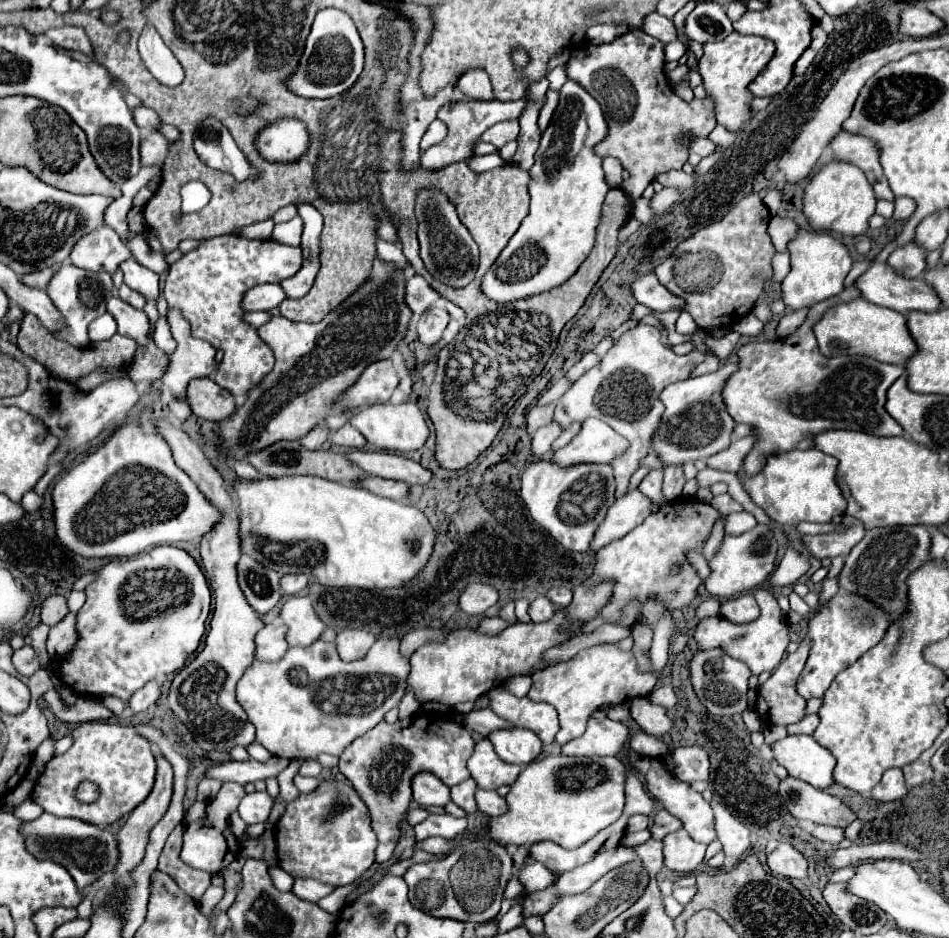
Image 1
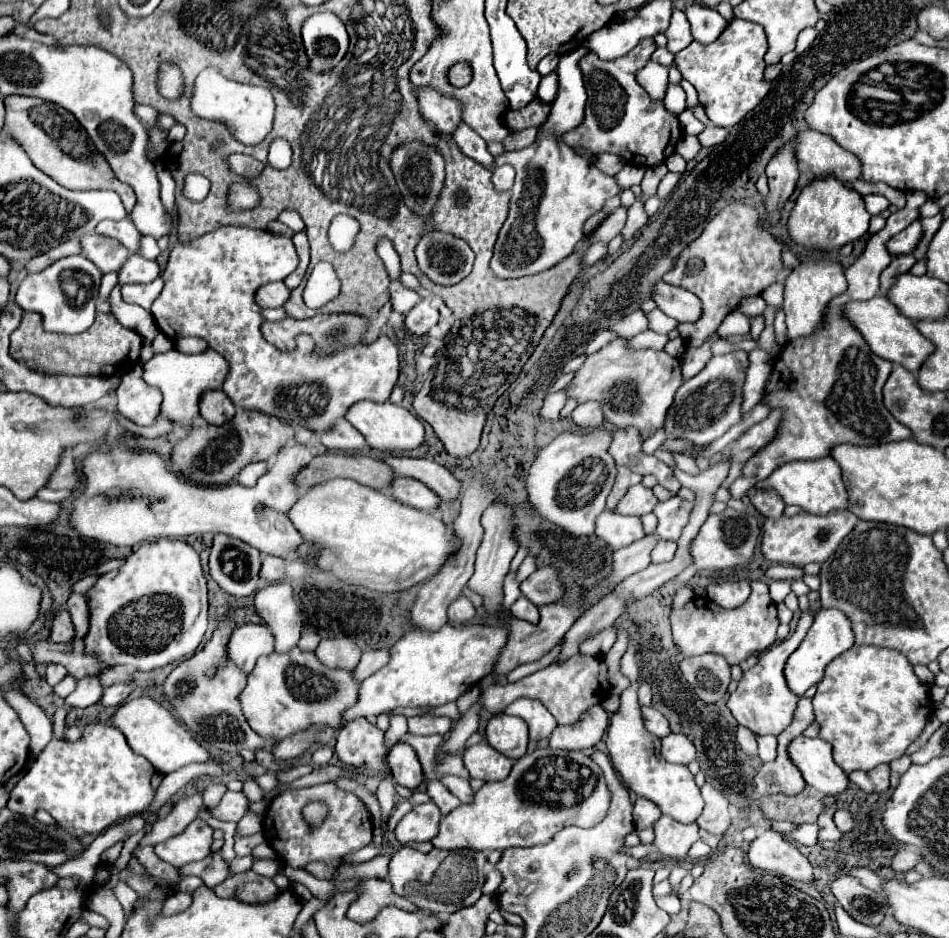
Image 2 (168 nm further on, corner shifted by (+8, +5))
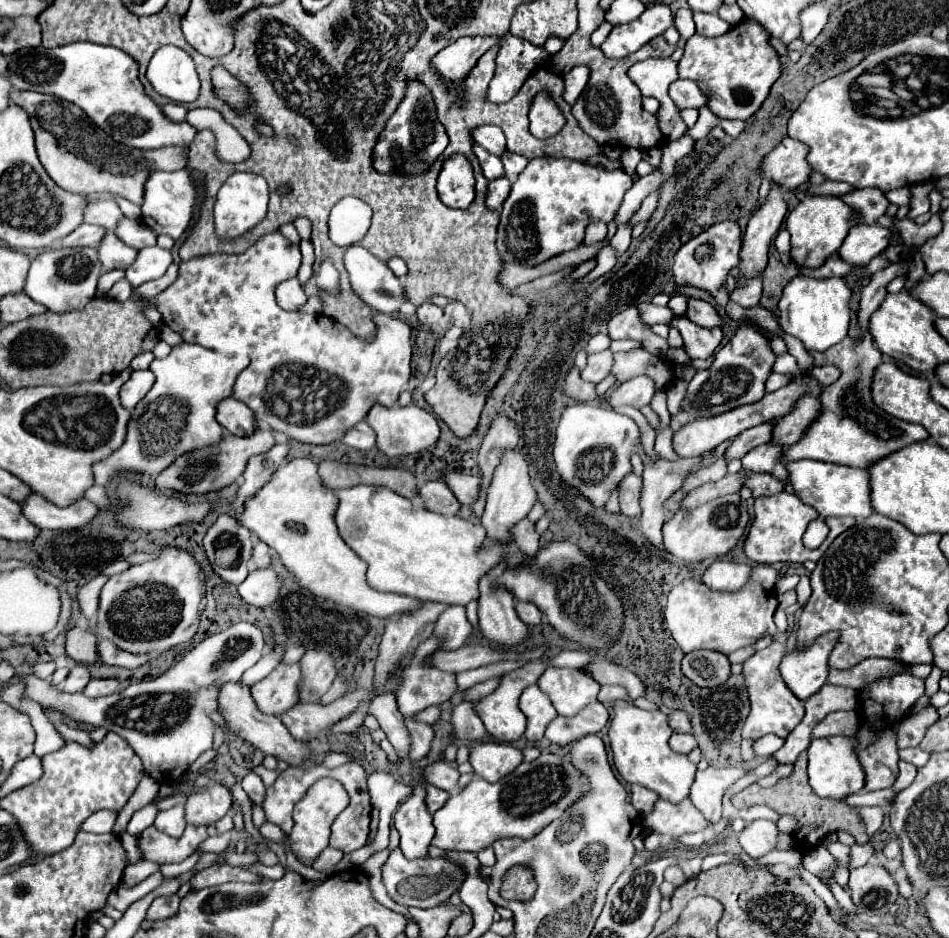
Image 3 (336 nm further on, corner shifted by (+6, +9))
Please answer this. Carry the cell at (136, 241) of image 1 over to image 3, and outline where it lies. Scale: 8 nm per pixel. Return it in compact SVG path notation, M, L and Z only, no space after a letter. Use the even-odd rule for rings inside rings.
M113 200L91 202L87 212L85 212L85 222L87 224L95 224L95 226L101 226L105 230L115 230L119 226L121 218L123 218L123 214Z

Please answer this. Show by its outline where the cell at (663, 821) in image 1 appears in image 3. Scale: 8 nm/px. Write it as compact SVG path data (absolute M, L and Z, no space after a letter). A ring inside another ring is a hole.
M637 784L631 786L631 804L643 818L653 812L653 806L657 800L659 800L659 796L653 790L647 790L647 788L637 786Z

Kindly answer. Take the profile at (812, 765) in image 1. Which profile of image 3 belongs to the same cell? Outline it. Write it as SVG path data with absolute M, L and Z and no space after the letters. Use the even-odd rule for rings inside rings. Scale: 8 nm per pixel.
M831 736L831 738L813 738L807 748L809 758L809 784L813 792L821 798L835 798L843 800L845 796L859 792L863 788L863 768L857 760L857 754L853 752L855 742L845 736Z

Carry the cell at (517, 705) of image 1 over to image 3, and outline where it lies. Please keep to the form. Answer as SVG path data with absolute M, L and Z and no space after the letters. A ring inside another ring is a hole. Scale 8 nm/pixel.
M533 684L533 686L523 690L523 694L519 698L519 708L527 716L525 738L533 740L533 742L541 740L543 734L545 734L547 724L553 718L557 718L557 710L553 708L553 704L547 698L547 694L539 690L537 684Z

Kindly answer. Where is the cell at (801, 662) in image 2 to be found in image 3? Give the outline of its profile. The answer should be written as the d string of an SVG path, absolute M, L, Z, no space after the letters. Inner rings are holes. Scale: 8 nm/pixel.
M825 632L817 640L809 642L805 650L793 648L789 654L783 656L779 666L783 670L783 680L799 700L807 700L815 690L825 684L829 670L827 658L837 638L837 632Z

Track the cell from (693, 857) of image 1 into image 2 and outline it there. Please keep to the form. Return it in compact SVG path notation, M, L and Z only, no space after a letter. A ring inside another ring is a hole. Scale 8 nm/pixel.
M661 816L655 822L655 846L663 856L669 858L683 858L691 844L699 840L699 826L697 824L681 824L669 816Z

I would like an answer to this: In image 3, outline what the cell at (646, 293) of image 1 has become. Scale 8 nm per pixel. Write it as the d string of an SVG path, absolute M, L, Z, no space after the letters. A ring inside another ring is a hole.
M689 298L685 316L691 322L695 322L699 326L705 326L705 328L713 328L713 326L721 326L723 324L723 318L713 308L713 304L709 304L709 302L701 300L701 298Z

